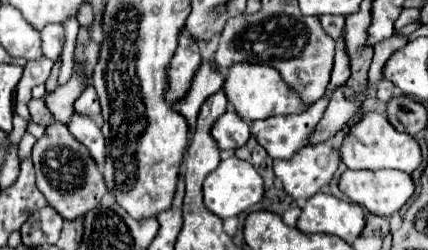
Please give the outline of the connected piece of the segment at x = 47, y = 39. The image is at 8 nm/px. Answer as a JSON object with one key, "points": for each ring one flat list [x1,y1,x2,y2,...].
{"points":[[48,24,42,32,42,48,44,56,50,58,52,62,58,62,62,56,62,48,66,42,66,32,62,24]]}

